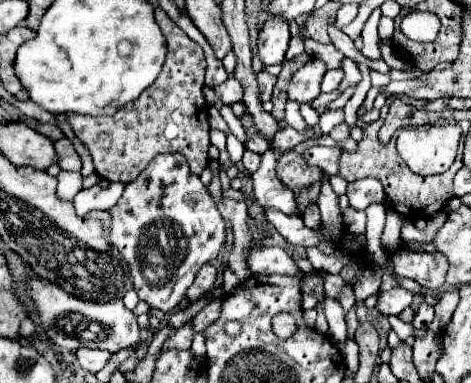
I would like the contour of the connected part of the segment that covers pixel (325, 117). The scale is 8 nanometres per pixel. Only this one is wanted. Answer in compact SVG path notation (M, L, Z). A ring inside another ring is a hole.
M334 109L334 111L326 111L320 117L320 127L322 133L330 133L336 125L340 125L344 121L344 111L342 109Z

